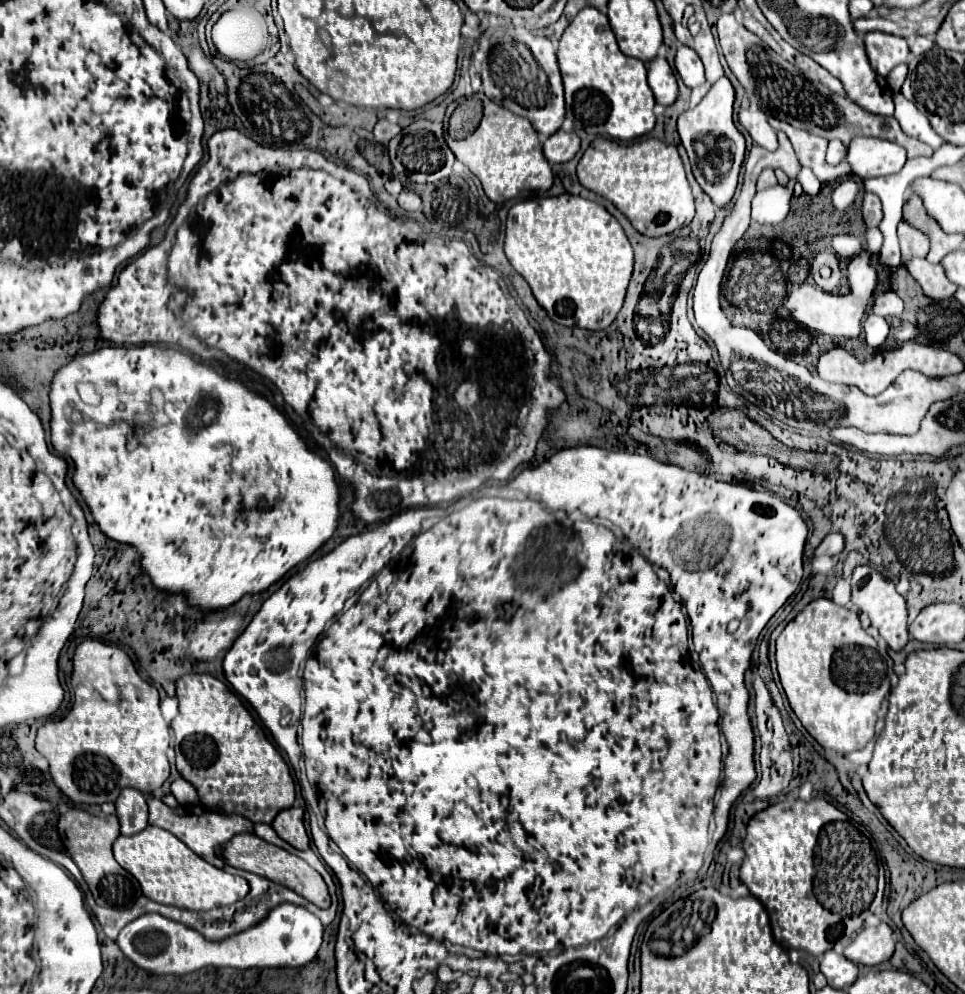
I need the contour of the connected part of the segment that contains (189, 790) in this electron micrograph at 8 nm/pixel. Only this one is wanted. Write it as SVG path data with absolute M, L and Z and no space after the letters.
M187 781L171 783L171 793L177 797L179 803L195 803L197 801L197 793Z

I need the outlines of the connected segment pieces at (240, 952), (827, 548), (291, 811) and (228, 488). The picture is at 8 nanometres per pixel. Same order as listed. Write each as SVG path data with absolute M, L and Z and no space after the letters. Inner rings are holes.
M277 905L267 921L261 921L255 929L247 929L247 933L237 933L223 941L207 941L201 933L183 923L175 923L157 913L147 913L121 929L117 945L127 959L149 973L187 975L203 967L303 967L317 955L321 937L323 925L313 913L299 905Z
M829 533L819 547L815 549L815 557L819 555L837 555L843 551L843 535L841 533Z
M289 807L283 809L275 821L271 823L271 827L277 831L277 835L287 841L289 845L293 845L299 851L309 849L309 837L305 833L303 827L303 809L301 807Z
M145 345L145 347L105 347L105 349L99 349L99 351L91 353L91 355L77 357L75 361L71 361L71 365L63 367L63 369L55 375L55 379L53 379L49 399L51 399L51 443L53 443L53 447L55 447L59 453L65 453L65 455L69 455L69 457L75 461L73 483L75 483L75 487L81 491L81 495L85 497L87 505L91 507L91 513L93 513L95 521L99 523L101 531L103 531L107 537L111 537L111 539L115 539L115 541L119 541L119 543L129 543L129 545L133 545L133 547L139 551L139 555L141 555L141 565L143 565L143 569L149 573L153 585L157 585L159 589L165 589L165 591L181 591L181 593L185 593L185 595L187 595L187 601L189 601L191 605L199 605L201 609L219 609L219 607L227 607L227 605L239 601L245 593L259 593L259 591L271 587L271 585L273 585L275 581L279 581L291 567L295 567L297 563L301 563L301 561L305 561L309 555L313 555L313 553L315 553L315 551L317 551L317 549L319 549L319 547L333 535L333 531L335 531L335 527L337 527L337 517L339 517L339 507L337 507L337 503L339 503L339 485L335 483L335 475L333 475L333 471L331 471L331 465L329 465L325 459L321 459L319 455L315 455L315 453L311 453L311 451L307 449L305 441L297 435L297 431L289 425L289 421L285 419L285 415L283 415L275 405L271 405L267 399L263 399L263 397L257 395L255 391L249 391L249 389L243 387L239 381L235 381L235 379L227 379L223 373L217 373L217 369L213 369L213 367L209 367L209 365L205 365L205 363L197 363L191 355L185 355L185 353L181 353L181 351L177 351L177 349L171 349L171 347L155 347L155 345ZM79 383L93 383L93 385L95 385L97 393L101 395L101 403L99 403L97 407L85 405L85 403L79 399L79 393L77 393L77 385L79 385ZM153 387L157 387L157 389L165 395L165 407L163 407L163 411L167 413L167 417L169 417L171 421L169 421L167 425L159 427L159 429L153 429L153 433L145 435L143 445L139 445L137 449L129 451L129 449L127 449L127 437L133 435L135 429L139 429L147 419L151 419L151 417L155 415L155 405L151 403L151 389L153 389ZM69 403L73 403L75 409L73 409L71 415L67 417L67 415L65 415L65 407L69 407ZM239 509L245 509L245 511L243 511L243 513L245 513L243 523L241 523L241 521L235 523L235 515L239 515Z

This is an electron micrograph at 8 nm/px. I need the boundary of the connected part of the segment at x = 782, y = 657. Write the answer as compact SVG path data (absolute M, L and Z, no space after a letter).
M825 597L811 601L777 637L777 671L789 705L803 727L823 749L849 753L863 749L873 739L877 713L883 699L891 691L887 673L889 659L873 653L877 653L877 641L859 625L859 615L847 607L835 605Z

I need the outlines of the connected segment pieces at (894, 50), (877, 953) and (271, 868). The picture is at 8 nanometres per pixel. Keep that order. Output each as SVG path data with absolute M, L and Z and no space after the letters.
M867 33L865 35L865 49L873 69L879 75L887 75L895 65L909 63L909 45L903 37L889 35L889 33Z
M881 923L877 927L865 927L845 949L845 957L853 963L879 965L887 961L894 951L895 940L891 937L891 927Z
M253 833L235 835L235 839L231 839L223 847L221 855L223 855L223 859L225 859L227 865L243 869L243 871L249 871L249 873L255 873L255 875L263 875L263 877L267 877L267 879L271 879L275 883L281 883L283 887L289 887L291 891L295 891L297 895L305 897L307 901L315 903L321 909L325 909L325 907L331 905L331 899L329 899L329 893L327 893L327 885L325 885L323 877L313 867L309 867L303 859L287 853L285 849L259 839Z

